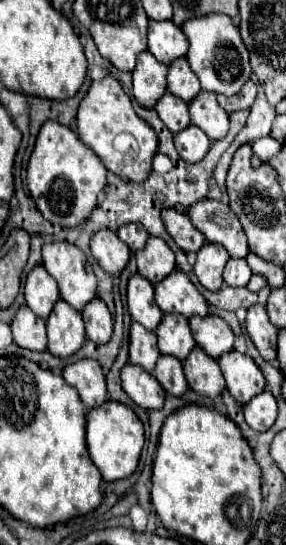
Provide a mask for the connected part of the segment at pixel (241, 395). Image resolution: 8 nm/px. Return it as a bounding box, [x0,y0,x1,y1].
[218,349,266,405]

